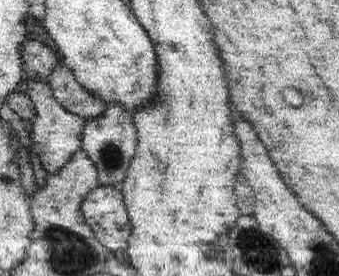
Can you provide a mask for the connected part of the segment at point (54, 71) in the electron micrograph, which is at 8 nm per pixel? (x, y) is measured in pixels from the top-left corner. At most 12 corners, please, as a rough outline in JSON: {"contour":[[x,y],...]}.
{"contour":[[60,60],[48,81],[54,97],[75,114],[93,118],[106,107]]}

